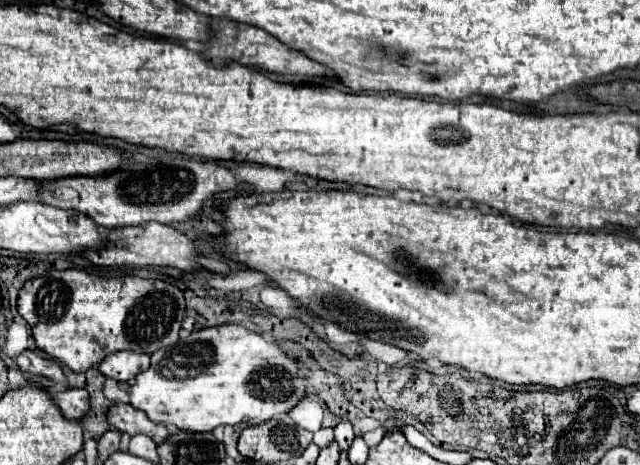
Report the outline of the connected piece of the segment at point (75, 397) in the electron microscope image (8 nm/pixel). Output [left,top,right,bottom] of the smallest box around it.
[51,388,89,420]

